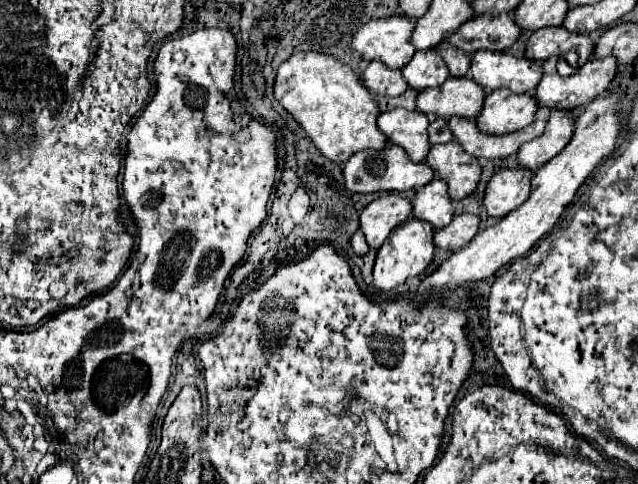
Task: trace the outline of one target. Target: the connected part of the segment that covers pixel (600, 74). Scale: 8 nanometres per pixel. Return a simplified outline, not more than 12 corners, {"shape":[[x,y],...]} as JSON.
{"shape":[[590,57],[570,77],[544,61],[540,107],[576,109],[602,95],[618,73],[616,57]]}

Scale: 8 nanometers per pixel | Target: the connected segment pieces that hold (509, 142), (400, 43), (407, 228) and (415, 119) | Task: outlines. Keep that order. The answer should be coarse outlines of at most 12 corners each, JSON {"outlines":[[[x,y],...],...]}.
{"outlines":[[[452,117],[448,125],[466,153],[506,159],[540,137],[546,121],[522,131],[486,135],[474,119]],[[368,21],[352,49],[366,61],[402,69],[414,55],[416,21]],[[406,219],[378,249],[374,285],[390,291],[434,257],[434,227]],[[384,111],[380,131],[420,163],[430,151],[428,115]]]}

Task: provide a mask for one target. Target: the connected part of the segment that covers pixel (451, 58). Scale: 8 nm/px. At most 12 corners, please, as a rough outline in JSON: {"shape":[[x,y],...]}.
{"shape":[[450,41],[436,49],[446,61],[452,77],[462,77],[470,69],[470,55]]}

